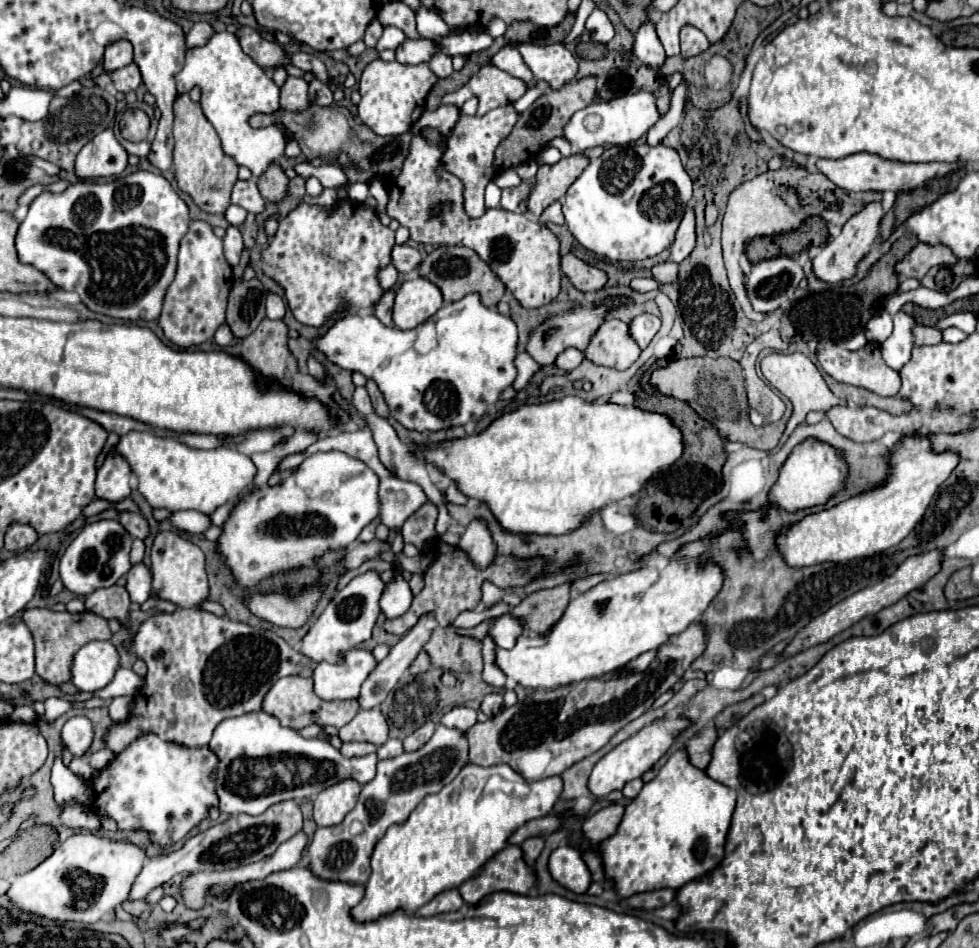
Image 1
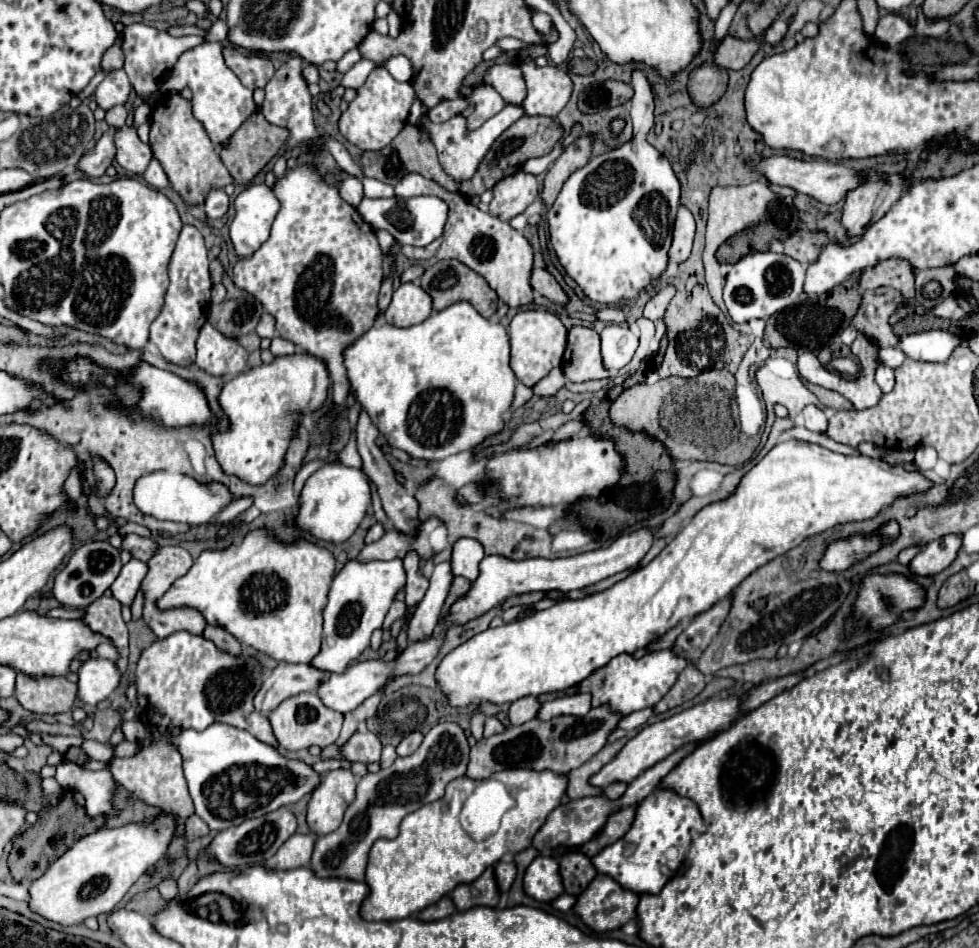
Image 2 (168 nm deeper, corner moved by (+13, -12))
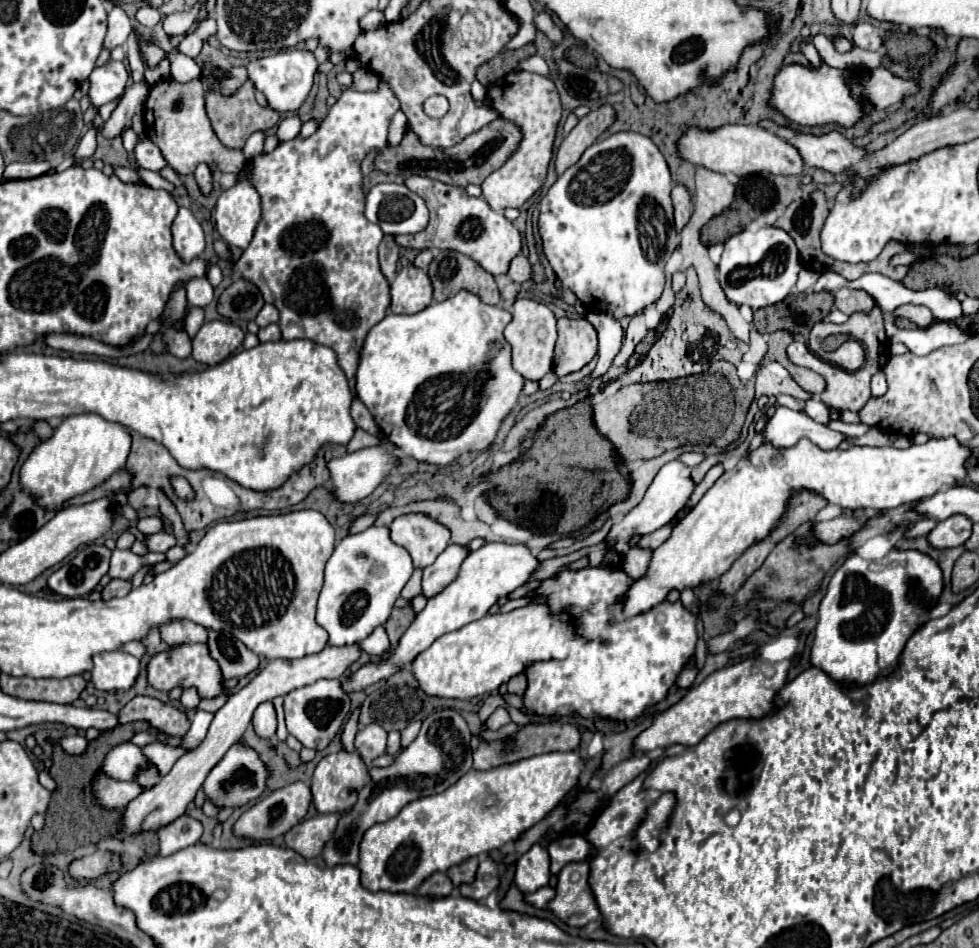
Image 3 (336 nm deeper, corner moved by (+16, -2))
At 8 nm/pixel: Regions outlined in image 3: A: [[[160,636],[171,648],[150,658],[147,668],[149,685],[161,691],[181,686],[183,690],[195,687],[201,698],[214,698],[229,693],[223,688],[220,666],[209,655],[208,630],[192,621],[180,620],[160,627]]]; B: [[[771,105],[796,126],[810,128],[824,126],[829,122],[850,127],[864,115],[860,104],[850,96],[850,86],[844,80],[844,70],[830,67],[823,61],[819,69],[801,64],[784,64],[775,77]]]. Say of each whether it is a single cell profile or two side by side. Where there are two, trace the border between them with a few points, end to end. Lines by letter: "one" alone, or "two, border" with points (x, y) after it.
A: two, border (206, 644), (183, 643), (171, 648)
B: one

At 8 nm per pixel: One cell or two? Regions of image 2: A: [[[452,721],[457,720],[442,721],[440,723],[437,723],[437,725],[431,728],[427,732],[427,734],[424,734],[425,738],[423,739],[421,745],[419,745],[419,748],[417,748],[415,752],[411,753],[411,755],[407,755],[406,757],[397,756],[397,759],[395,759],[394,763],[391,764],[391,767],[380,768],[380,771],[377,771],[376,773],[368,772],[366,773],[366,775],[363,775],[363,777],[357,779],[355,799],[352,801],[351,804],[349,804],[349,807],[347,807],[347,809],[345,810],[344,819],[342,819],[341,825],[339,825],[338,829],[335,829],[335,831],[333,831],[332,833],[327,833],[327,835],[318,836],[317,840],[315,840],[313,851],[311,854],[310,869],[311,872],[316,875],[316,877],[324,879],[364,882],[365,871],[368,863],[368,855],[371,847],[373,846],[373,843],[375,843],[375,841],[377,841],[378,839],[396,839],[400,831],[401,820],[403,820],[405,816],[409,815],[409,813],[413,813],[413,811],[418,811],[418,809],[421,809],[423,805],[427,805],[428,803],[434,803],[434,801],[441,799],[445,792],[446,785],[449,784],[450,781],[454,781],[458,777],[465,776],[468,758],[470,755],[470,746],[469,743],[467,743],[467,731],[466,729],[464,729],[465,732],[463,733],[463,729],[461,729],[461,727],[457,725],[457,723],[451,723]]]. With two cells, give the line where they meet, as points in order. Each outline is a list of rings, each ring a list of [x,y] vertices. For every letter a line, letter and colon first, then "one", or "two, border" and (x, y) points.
A: one

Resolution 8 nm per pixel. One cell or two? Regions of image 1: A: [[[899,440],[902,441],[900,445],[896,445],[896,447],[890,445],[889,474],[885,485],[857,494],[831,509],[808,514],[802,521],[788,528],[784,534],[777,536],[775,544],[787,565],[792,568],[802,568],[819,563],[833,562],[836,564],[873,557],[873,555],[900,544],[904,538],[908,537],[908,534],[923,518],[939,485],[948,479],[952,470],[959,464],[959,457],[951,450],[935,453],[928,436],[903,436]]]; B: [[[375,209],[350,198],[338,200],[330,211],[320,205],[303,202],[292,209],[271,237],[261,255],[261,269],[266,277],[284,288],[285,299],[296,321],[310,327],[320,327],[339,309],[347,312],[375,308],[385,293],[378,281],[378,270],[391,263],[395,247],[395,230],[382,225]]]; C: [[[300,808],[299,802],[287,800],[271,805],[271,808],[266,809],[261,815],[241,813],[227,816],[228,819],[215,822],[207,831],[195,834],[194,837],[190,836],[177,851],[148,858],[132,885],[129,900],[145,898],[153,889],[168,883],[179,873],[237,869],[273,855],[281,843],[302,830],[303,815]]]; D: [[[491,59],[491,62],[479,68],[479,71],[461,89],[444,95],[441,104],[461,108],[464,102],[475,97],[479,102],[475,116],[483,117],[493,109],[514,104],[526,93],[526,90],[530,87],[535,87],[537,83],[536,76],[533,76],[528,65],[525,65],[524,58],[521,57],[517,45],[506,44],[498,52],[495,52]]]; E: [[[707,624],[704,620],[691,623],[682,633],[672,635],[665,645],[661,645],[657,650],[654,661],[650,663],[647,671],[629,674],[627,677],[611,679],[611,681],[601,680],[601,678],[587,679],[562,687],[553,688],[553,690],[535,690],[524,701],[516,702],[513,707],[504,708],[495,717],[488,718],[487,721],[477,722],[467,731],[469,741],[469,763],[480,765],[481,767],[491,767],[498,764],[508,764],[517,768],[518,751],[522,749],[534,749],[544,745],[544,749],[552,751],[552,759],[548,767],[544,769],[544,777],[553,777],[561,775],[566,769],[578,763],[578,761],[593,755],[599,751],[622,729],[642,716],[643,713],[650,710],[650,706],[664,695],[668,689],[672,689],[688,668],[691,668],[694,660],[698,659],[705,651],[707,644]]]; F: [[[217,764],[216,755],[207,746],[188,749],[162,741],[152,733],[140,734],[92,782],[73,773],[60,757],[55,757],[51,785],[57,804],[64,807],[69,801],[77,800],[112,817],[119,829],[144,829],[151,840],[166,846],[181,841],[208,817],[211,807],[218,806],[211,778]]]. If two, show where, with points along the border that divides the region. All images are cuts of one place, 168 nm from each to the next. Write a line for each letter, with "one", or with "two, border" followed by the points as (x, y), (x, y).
A: one
B: one
C: one
D: two, border (490, 63), (520, 78), (529, 87)
E: one
F: one

